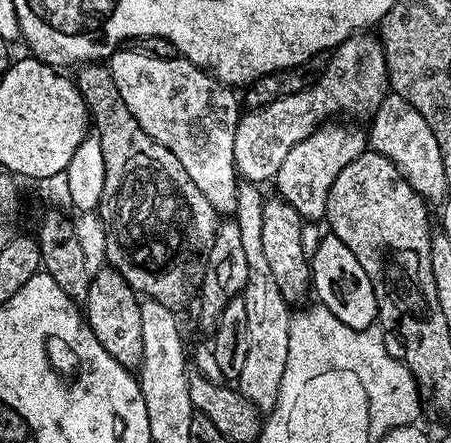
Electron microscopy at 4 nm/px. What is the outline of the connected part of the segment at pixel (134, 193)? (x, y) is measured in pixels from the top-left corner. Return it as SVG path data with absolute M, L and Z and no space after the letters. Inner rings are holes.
M108 64L80 66L75 84L89 108L92 128L103 147L105 182L99 212L107 231L105 260L139 295L177 307L189 288L194 288L195 278L205 264L217 234L219 214L207 203L207 195L191 183L183 163L135 123L135 115L127 111ZM153 253L157 253L157 261L149 262Z

